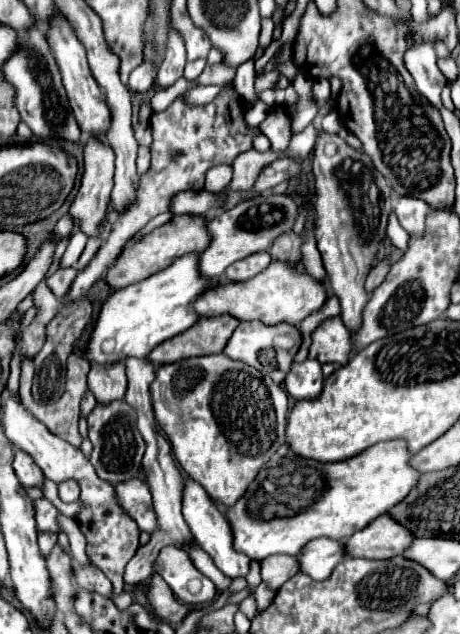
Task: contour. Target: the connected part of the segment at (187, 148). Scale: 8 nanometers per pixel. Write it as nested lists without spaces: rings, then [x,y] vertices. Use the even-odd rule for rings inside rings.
[[[226,85],[224,91],[208,105],[190,105],[182,97],[178,97],[166,111],[152,113],[152,165],[150,171],[140,177],[136,207],[130,207],[120,217],[116,217],[108,241],[102,245],[102,249],[96,253],[90,265],[76,275],[66,299],[78,299],[78,295],[84,295],[100,279],[104,269],[120,255],[122,247],[130,241],[130,237],[134,237],[152,217],[168,211],[172,195],[186,189],[204,189],[208,169],[216,165],[232,165],[240,153],[250,151],[254,147],[252,141],[256,135],[260,135],[260,129],[248,127],[244,123],[246,109],[242,105],[244,103],[234,91],[234,85]]]

